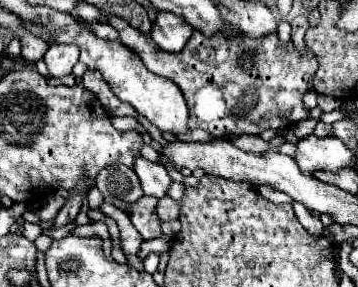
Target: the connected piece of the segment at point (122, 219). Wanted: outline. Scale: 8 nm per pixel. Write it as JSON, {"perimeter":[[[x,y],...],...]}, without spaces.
{"perimeter":[[[103,203],[100,210],[117,223],[120,229],[121,246],[124,253],[137,254],[143,239],[128,215],[110,203]]]}

